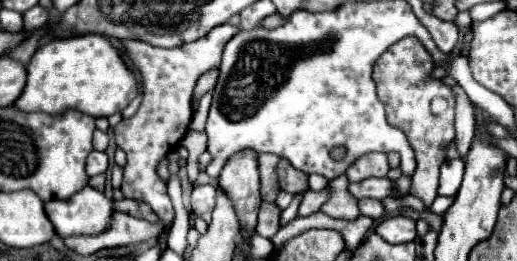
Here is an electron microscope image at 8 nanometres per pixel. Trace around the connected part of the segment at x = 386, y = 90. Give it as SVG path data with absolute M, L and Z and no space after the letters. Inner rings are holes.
M408 36L390 46L374 62L372 72L372 78L378 86L378 96L386 104L388 124L400 128L416 152L418 166L412 176L410 194L418 196L424 202L426 212L430 212L430 206L438 196L436 192L438 170L446 160L444 146L448 146L454 140L454 106L456 106L452 88L446 86L442 80L434 78L432 70L434 60L430 60L430 54L422 46L422 42L414 36Z

